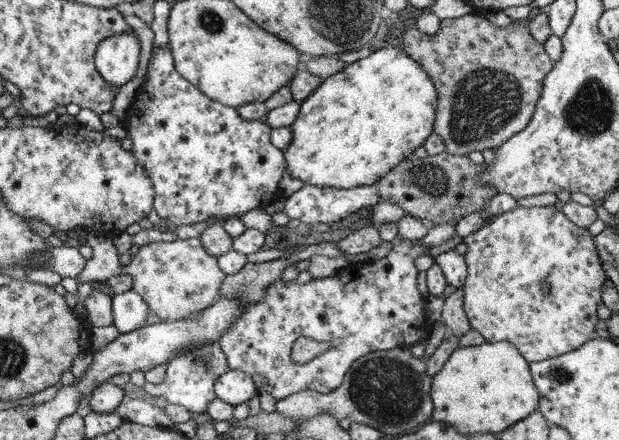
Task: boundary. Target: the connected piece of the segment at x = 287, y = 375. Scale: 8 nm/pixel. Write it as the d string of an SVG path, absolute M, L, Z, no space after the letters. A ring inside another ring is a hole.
M399 234L391 244L389 254L373 264L350 264L339 270L335 276L311 279L307 283L279 279L266 288L262 301L245 305L239 318L221 336L220 344L230 368L214 384L217 398L234 407L249 402L257 394L251 379L255 374L267 378L265 390L277 401L306 390L328 393L340 387L351 363L359 357L395 347L411 348L423 339L428 340L432 334L430 328L433 322L428 319L425 311L427 298L421 294L417 284L419 270L416 258L430 255L433 246L421 245ZM299 336L331 341L333 348L307 364L295 364L291 359L291 348Z

